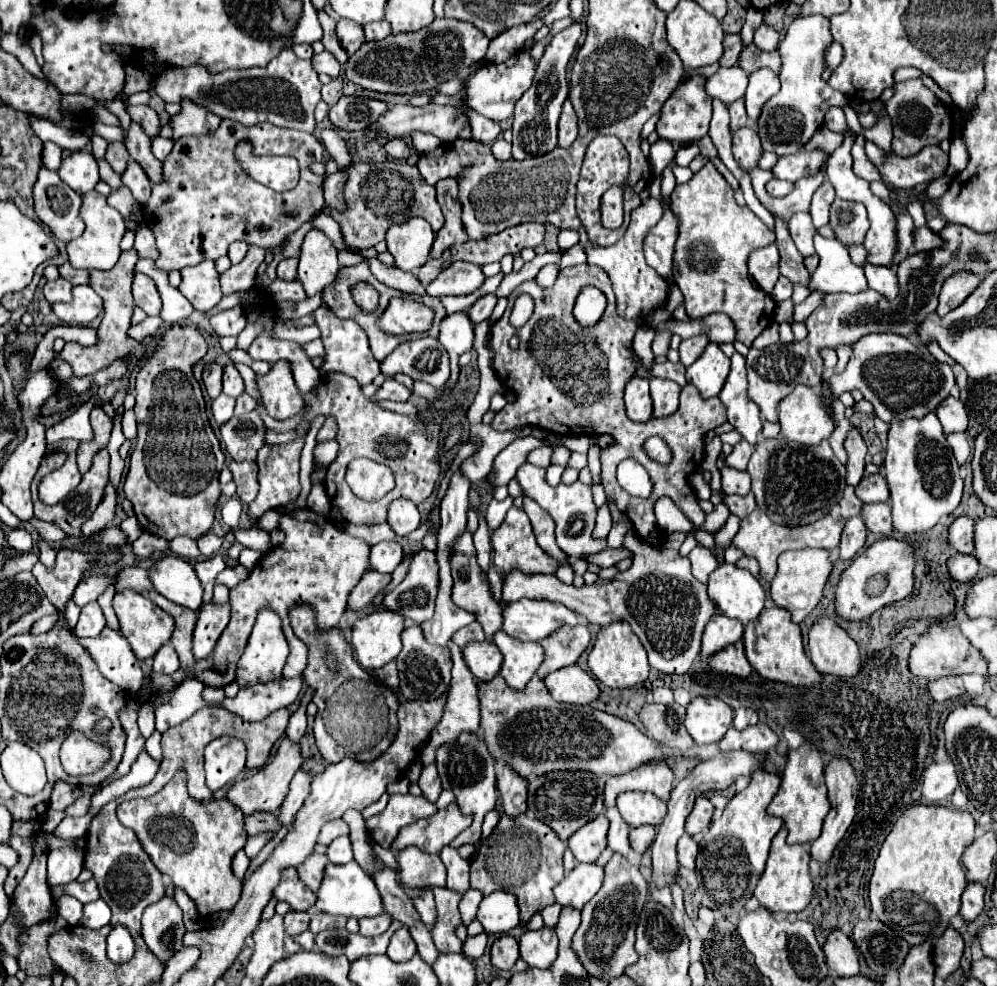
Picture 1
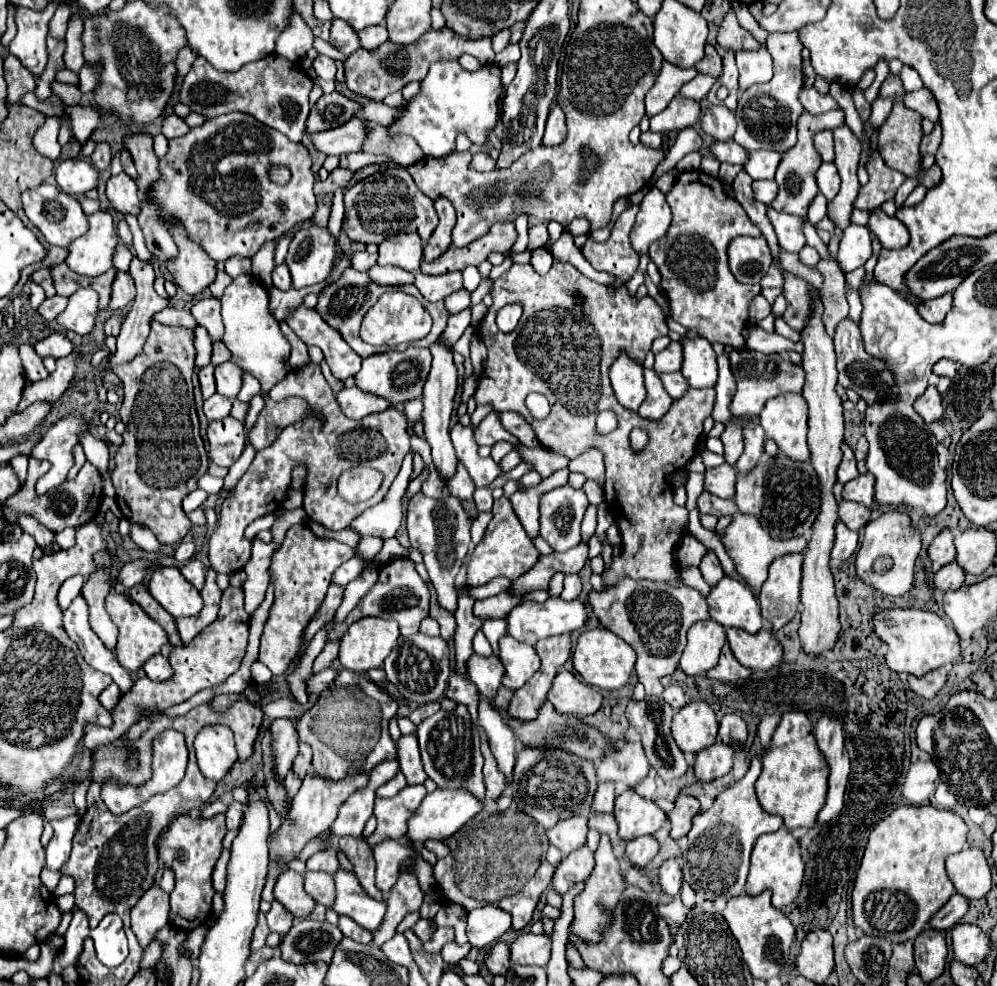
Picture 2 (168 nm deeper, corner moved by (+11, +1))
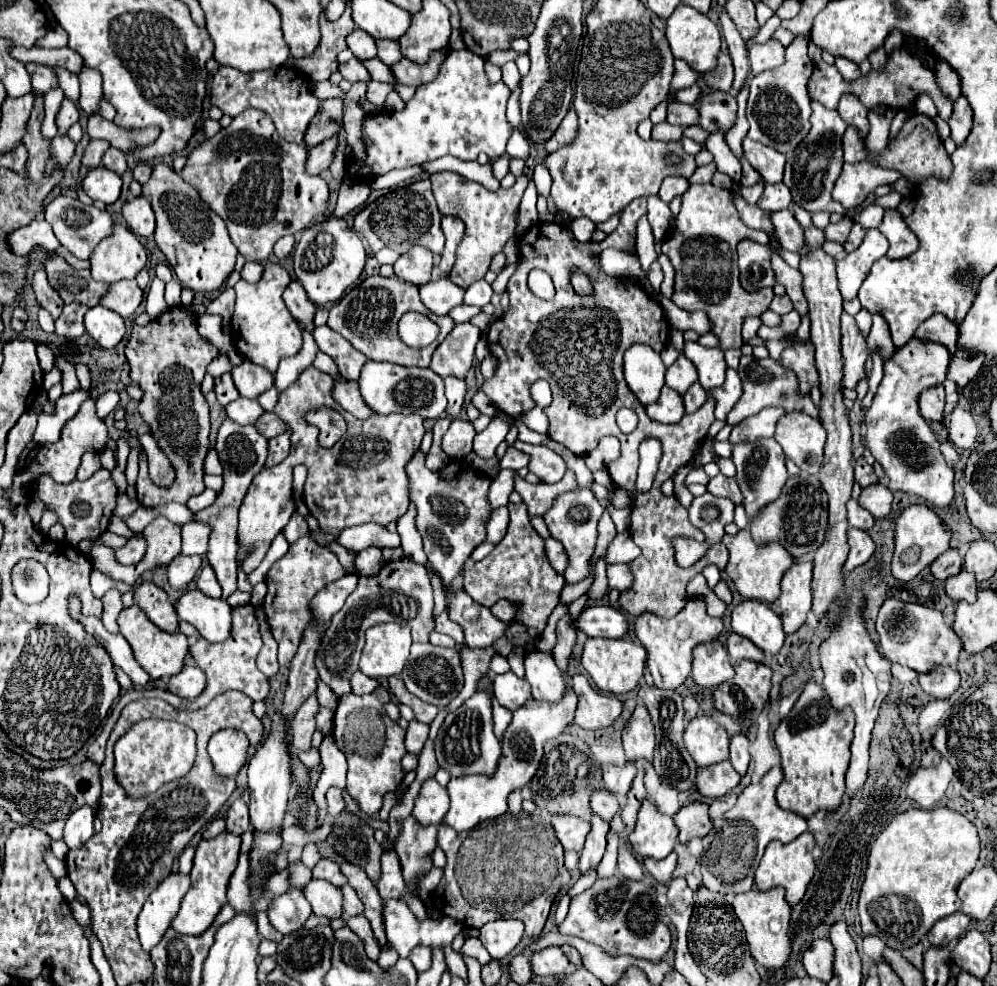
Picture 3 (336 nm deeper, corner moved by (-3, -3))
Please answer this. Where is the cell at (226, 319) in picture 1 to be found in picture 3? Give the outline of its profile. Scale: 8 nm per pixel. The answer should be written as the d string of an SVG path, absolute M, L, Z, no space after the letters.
M225 288L211 304L209 304L209 314L219 314L225 320L225 326L231 320L233 314L233 306L235 306L235 290L233 288Z

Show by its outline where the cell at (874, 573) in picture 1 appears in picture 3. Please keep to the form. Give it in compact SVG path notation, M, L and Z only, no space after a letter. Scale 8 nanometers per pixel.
M913 504L901 512L895 526L895 554L891 572L897 580L909 582L913 580L925 566L929 566L943 550L949 550L951 542L951 530L945 526L945 522L935 514L933 508L927 504Z

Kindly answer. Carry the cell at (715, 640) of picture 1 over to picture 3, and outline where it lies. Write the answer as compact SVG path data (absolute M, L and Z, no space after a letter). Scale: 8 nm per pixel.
M717 640L709 644L701 644L695 648L695 660L693 660L693 680L705 690L715 690L719 684L729 680L733 676L733 666L729 662L727 650Z

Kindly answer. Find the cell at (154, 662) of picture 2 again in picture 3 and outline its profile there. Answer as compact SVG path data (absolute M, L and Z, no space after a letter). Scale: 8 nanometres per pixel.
M185 666L179 674L171 676L171 680L169 680L169 692L173 692L175 696L181 696L181 698L187 698L187 700L201 696L205 686L207 686L205 672L201 668L193 668L193 666Z

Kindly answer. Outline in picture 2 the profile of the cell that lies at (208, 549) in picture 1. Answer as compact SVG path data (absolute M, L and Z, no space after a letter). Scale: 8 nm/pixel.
M181 542L179 544L179 548L175 550L175 560L177 562L187 562L187 560L191 560L195 556L195 542Z

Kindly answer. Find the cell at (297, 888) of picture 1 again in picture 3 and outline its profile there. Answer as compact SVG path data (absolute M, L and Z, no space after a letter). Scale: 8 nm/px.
M311 880L305 886L305 896L309 904L313 906L315 916L327 916L327 918L341 918L343 906L341 906L341 890L325 880Z

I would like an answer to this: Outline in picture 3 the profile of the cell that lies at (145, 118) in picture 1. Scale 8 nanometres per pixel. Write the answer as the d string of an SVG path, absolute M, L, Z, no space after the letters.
M157 164L149 182L143 186L143 196L149 198L157 228L155 242L157 248L165 254L169 268L179 278L181 286L195 292L213 292L217 290L235 268L237 248L229 238L225 222L201 200L199 192L191 184L183 182L181 176L167 164Z

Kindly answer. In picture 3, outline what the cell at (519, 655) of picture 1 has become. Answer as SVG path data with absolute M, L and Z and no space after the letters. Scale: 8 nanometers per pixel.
M533 650L525 656L525 678L531 684L535 700L559 702L565 696L567 682L563 672L547 652Z

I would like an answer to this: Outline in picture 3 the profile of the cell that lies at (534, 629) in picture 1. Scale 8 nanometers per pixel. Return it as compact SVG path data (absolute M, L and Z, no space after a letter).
M587 606L575 622L587 636L599 638L623 638L629 634L629 622L625 614L613 606Z

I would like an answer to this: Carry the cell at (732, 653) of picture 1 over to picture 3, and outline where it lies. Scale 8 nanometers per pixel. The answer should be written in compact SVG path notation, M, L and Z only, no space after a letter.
M741 660L735 666L735 676L727 682L723 682L715 692L713 692L713 708L717 712L727 714L735 724L739 724L739 732L747 734L749 728L753 728L757 716L763 712L767 700L769 700L769 690L771 690L771 668L761 664L761 662L753 662L753 660Z

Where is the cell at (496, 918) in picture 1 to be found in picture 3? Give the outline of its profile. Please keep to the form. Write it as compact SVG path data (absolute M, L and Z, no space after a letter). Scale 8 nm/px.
M495 920L481 928L479 940L491 954L491 958L505 958L523 938L523 922L519 920Z

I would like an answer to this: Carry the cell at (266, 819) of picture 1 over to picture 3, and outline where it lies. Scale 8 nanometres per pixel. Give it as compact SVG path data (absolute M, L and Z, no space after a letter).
M237 798L229 806L227 816L225 816L225 824L227 824L227 830L237 836L241 836L243 832L249 830L249 808L241 798Z

